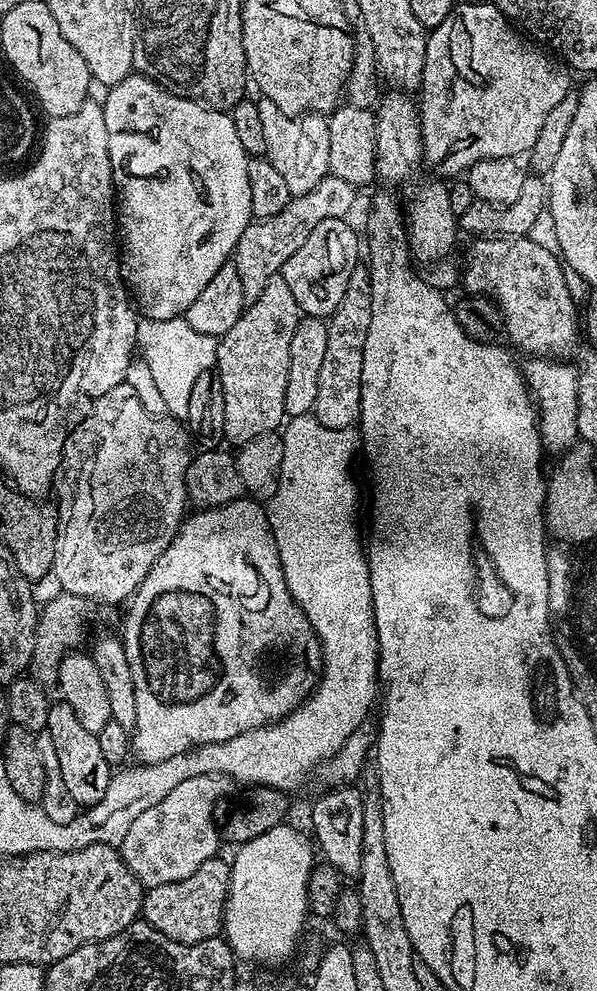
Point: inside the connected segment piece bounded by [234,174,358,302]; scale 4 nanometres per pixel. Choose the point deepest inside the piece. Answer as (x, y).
(265, 246)

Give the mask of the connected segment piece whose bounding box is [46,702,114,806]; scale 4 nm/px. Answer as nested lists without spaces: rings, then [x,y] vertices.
[[[63,702],[50,703],[48,726],[46,731],[51,734],[54,742],[54,754],[58,754],[58,767],[62,770],[62,779],[65,780],[69,793],[74,802],[81,806],[91,806],[102,802],[106,794],[106,786],[110,786],[113,765],[102,758],[102,746],[98,746],[98,738],[95,732],[86,730],[74,710]]]

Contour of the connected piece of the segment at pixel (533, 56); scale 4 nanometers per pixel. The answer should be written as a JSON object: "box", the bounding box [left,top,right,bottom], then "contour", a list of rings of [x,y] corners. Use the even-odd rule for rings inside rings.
{"box":[418,2,570,178],"contour":[[[492,2],[457,3],[452,13],[437,28],[428,32],[424,82],[418,92],[425,165],[433,164],[441,172],[441,177],[456,178],[467,173],[468,168],[479,160],[520,158],[523,152],[524,155],[531,153],[534,142],[538,142],[538,134],[542,134],[542,126],[546,126],[550,110],[554,110],[562,98],[570,95],[569,69],[539,47],[531,46],[536,47],[513,27],[508,17]]]}

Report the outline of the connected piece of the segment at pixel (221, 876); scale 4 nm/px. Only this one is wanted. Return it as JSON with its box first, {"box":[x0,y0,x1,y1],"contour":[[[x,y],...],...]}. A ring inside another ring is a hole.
{"box":[142,855,232,944],"contour":[[[219,855],[210,857],[190,878],[182,878],[182,882],[166,882],[166,886],[154,886],[147,889],[142,905],[143,923],[154,926],[166,938],[174,938],[174,942],[193,944],[194,942],[206,942],[210,938],[220,936],[224,927],[224,903],[228,901],[228,887],[232,877],[232,866],[227,859],[220,860]]]}

